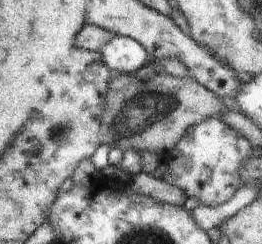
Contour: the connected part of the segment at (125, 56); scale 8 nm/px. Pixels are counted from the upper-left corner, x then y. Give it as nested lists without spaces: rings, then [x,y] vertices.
[[[112,37],[99,51],[100,59],[109,69],[120,71],[123,74],[133,74],[141,67],[151,62],[147,51],[131,37]]]

